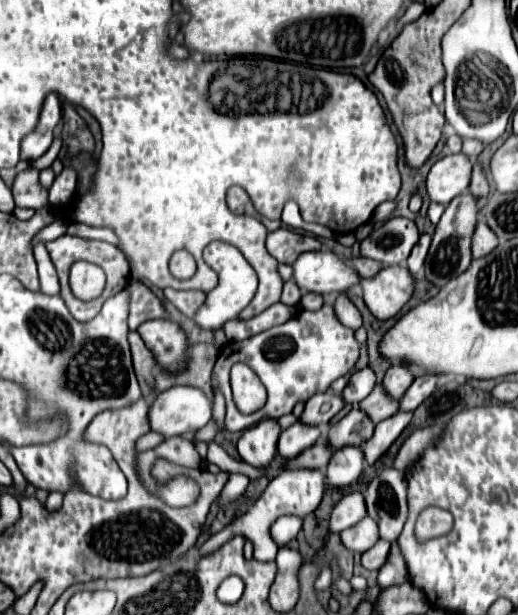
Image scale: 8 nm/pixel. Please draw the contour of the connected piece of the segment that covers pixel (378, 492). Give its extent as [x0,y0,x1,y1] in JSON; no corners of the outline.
[364,468,408,542]

